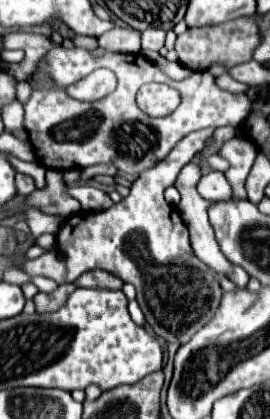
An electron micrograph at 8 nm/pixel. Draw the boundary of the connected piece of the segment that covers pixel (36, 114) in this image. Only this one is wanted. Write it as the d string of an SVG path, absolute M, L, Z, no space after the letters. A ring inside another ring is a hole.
M51 48L37 64L35 72L27 78L31 86L31 96L23 104L25 118L23 126L29 132L29 142L37 154L39 164L45 168L69 170L87 168L95 164L113 162L119 172L139 176L143 170L159 164L173 146L187 134L201 128L233 126L237 128L241 120L249 114L251 100L247 94L231 94L217 86L211 72L193 72L189 78L177 82L171 80L157 64L149 62L141 54L119 54L107 52L103 56L93 56L87 48ZM95 68L109 68L117 76L117 88L109 96L95 102L81 102L67 94L67 86L79 82ZM35 74L47 74L53 80L51 88L37 88ZM147 82L167 82L181 90L183 102L179 108L163 118L151 118L139 110L135 96L137 90Z

